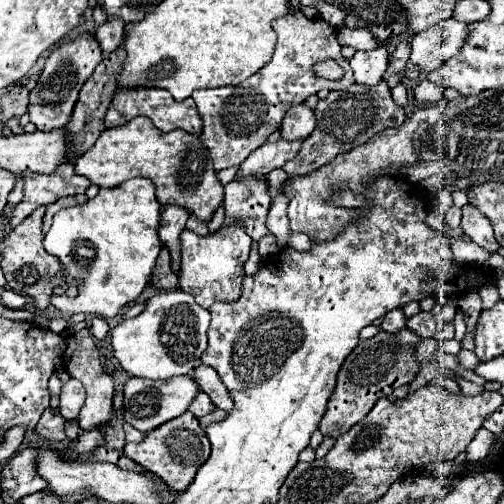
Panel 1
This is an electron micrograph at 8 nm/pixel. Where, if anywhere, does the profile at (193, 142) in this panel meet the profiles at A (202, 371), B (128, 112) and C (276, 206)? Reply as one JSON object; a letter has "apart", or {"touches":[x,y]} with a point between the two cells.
{"A":"apart","B":{"touches":[155,126]},"C":"apart"}

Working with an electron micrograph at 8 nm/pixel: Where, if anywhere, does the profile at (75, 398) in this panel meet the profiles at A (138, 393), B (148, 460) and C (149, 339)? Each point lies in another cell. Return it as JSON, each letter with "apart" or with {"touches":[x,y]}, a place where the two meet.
{"A":"apart","B":"apart","C":"apart"}

